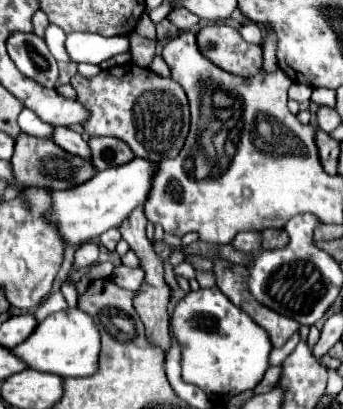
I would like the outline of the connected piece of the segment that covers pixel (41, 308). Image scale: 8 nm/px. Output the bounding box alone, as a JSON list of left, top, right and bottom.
[33,292,67,320]

